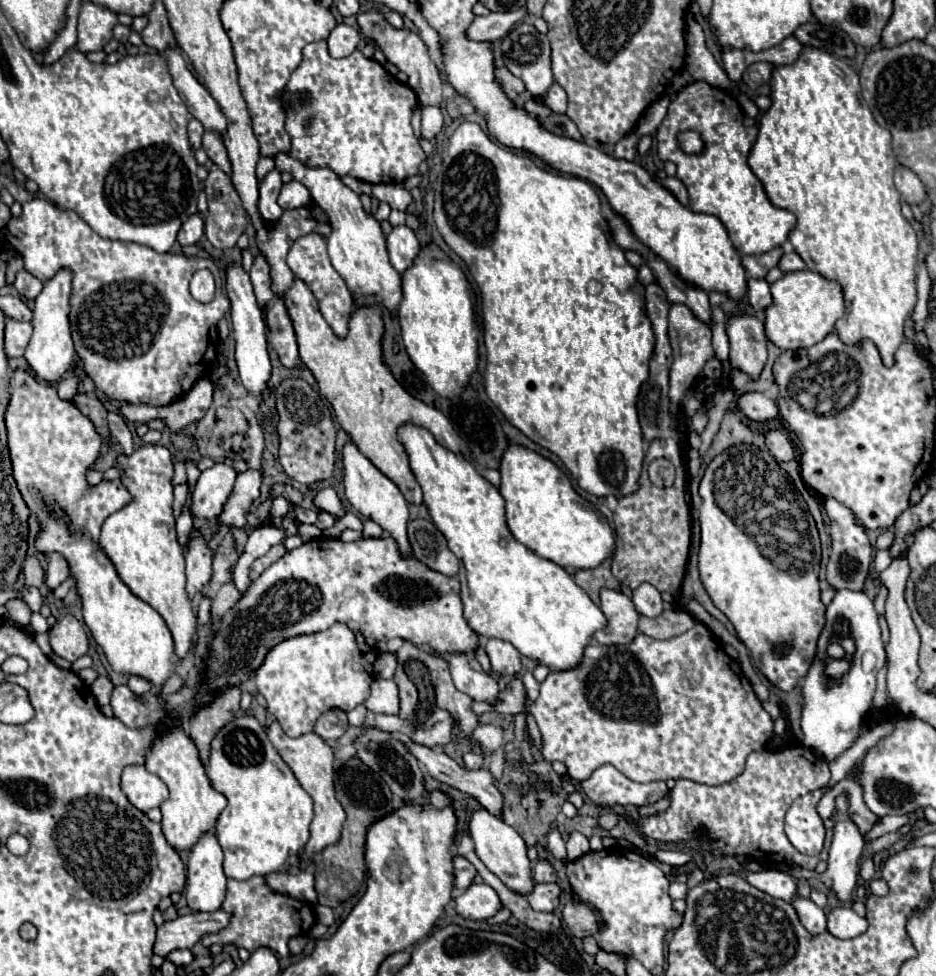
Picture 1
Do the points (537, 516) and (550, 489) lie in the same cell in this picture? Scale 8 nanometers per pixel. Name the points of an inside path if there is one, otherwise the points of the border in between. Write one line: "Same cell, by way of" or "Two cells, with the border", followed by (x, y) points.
Same cell, by way of (544, 501)

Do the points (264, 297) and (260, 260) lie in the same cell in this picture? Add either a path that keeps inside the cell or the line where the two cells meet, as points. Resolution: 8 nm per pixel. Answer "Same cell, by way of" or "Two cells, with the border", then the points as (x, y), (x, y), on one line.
Same cell, by way of (257, 283), (266, 274)

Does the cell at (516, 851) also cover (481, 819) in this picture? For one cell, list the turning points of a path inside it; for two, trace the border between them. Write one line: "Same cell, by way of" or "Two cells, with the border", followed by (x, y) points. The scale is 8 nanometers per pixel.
Same cell, by way of (493, 834)

